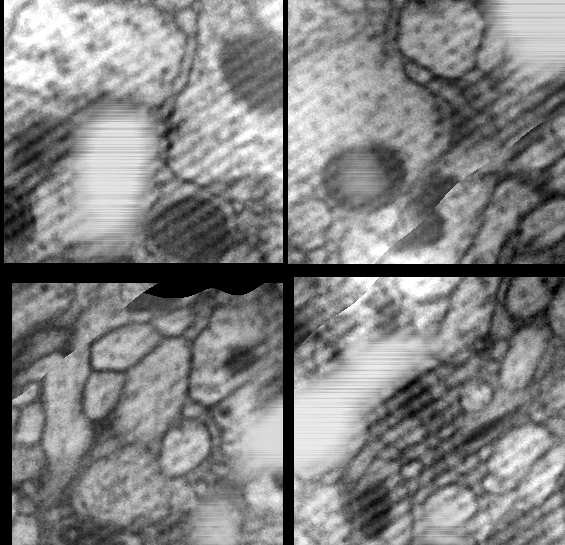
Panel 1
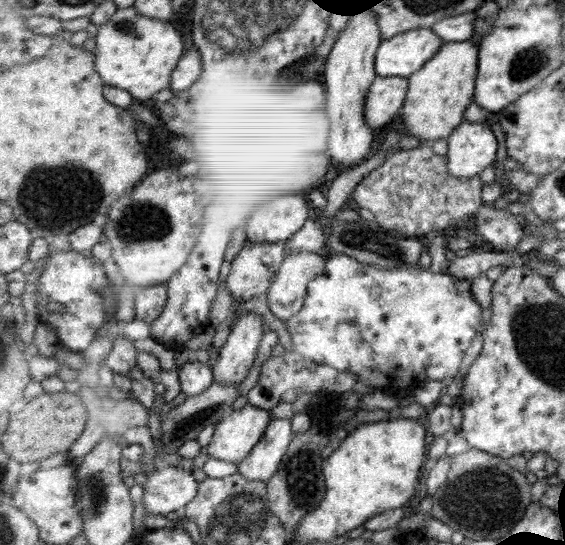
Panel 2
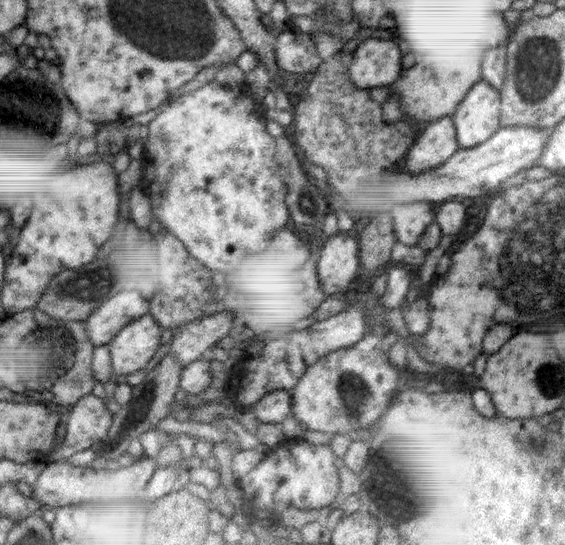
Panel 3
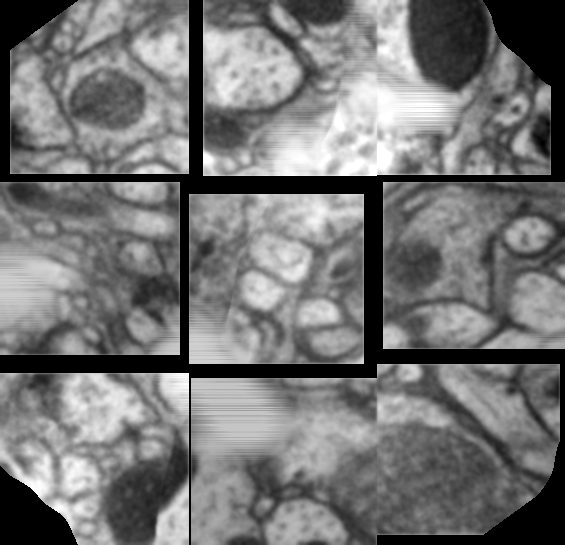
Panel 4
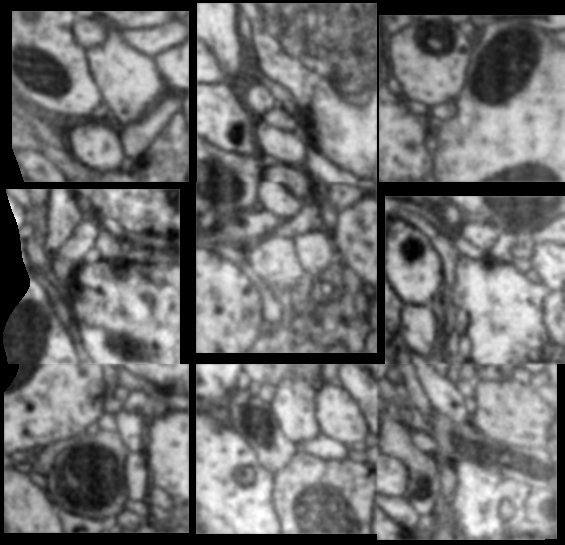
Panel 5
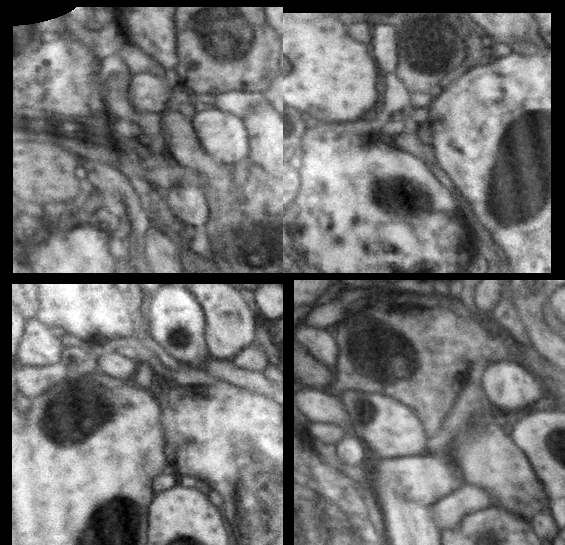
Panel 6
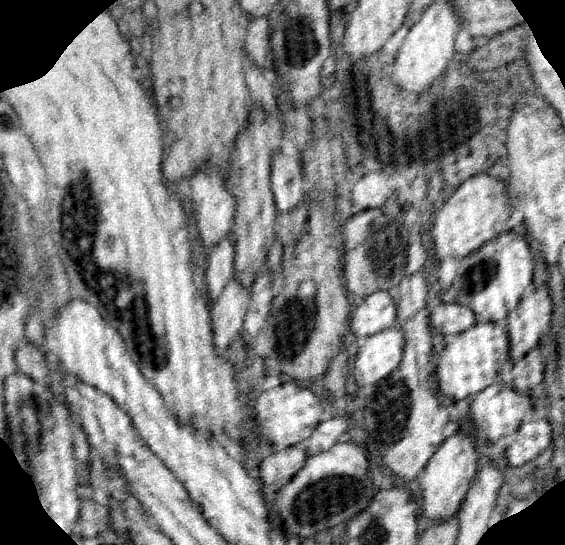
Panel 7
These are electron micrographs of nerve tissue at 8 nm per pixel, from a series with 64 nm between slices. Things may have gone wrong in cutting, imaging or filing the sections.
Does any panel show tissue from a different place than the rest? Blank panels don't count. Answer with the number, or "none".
7

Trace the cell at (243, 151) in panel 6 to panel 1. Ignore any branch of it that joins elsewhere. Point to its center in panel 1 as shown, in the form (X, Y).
(514, 457)

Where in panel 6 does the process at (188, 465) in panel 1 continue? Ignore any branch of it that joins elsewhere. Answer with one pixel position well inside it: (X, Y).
(511, 388)

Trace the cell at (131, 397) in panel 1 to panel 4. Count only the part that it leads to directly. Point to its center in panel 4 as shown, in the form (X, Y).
(534, 300)

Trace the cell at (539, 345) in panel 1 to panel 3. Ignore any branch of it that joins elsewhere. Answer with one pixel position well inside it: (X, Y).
(189, 344)

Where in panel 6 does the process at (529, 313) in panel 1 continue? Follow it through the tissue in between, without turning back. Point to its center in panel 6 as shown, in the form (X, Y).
(271, 297)

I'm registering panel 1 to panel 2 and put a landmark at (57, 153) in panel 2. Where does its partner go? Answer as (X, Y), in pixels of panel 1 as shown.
(359, 131)

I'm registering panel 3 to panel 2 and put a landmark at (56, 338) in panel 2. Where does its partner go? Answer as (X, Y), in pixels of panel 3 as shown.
(257, 506)

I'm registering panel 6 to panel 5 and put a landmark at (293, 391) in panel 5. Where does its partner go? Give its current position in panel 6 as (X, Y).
(272, 152)

